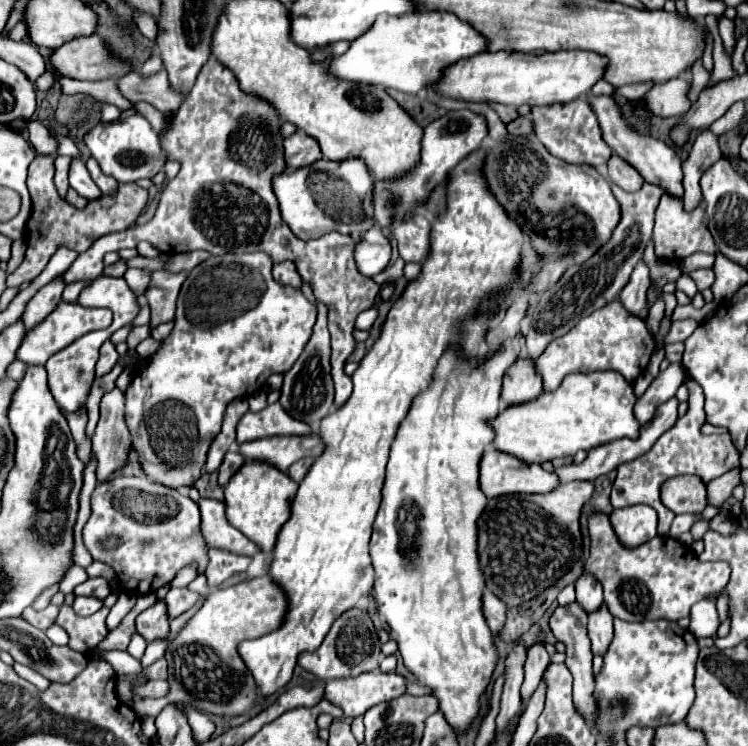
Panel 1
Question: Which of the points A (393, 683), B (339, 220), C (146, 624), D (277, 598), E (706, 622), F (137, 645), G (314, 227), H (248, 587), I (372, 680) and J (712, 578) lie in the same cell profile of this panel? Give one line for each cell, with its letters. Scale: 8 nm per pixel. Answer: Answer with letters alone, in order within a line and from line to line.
A I
B G
C
D H
E
F
J

